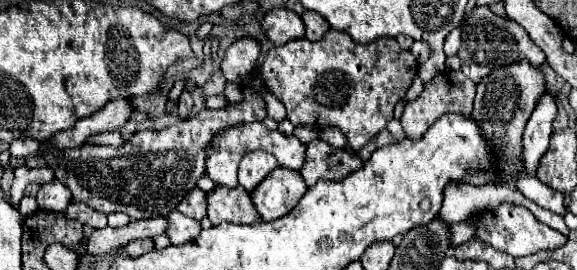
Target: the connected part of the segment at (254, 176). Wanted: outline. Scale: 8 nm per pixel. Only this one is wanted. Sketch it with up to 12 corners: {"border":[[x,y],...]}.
{"border":[[264,150],[244,154],[238,182],[254,190],[274,168],[276,158]]}

